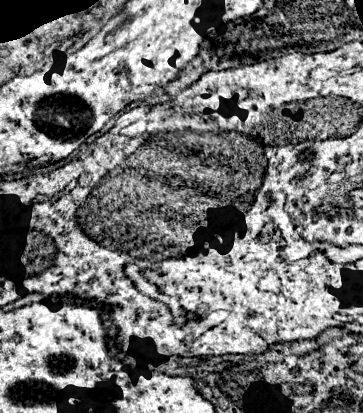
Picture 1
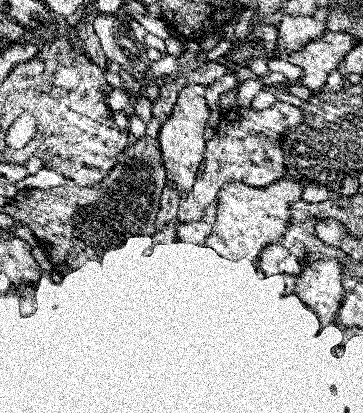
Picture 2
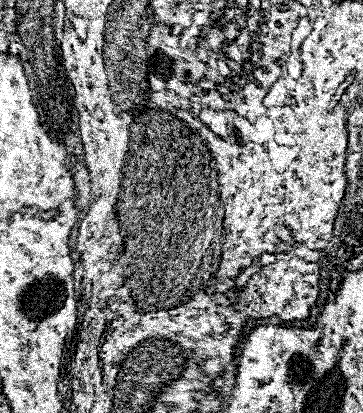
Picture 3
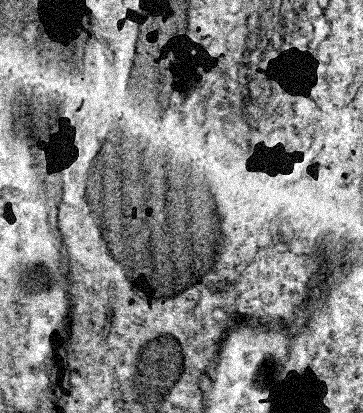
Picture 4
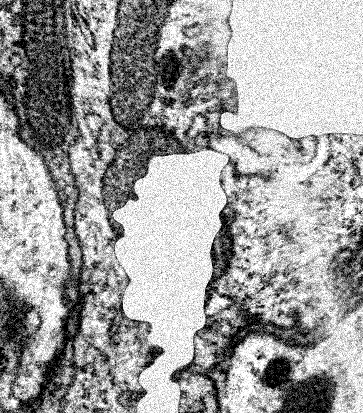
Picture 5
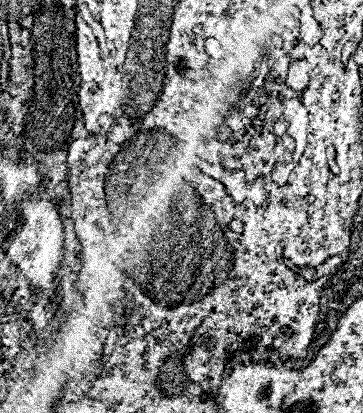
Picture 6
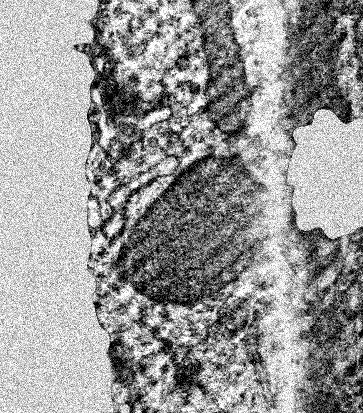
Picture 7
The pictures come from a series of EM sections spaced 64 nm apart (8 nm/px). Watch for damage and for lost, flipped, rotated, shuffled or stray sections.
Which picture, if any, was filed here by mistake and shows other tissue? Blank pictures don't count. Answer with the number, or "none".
2

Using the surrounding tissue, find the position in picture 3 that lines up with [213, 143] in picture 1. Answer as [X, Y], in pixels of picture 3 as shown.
[140, 151]

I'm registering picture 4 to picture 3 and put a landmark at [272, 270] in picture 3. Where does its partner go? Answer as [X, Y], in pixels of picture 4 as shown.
[266, 263]

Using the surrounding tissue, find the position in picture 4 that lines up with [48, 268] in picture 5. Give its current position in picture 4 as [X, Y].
[34, 267]

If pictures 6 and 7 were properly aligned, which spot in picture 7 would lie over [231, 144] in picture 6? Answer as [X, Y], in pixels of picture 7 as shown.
[124, 147]

